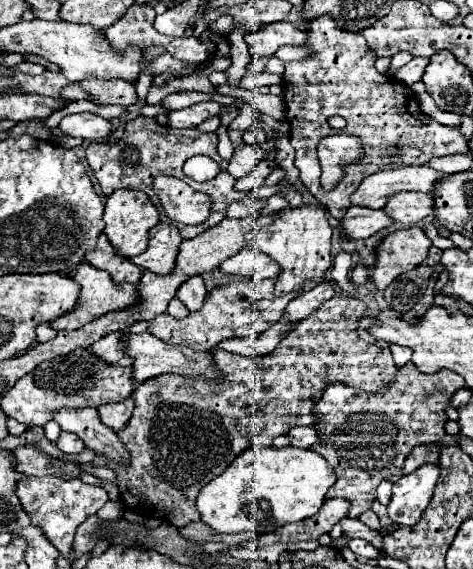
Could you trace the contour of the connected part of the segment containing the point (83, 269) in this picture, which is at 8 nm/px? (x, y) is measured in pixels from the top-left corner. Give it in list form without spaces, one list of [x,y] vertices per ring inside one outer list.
[[[83,260],[83,264],[77,264],[75,268],[71,268],[71,272],[67,272],[67,276],[71,280],[75,280],[77,284],[81,284],[81,292],[79,292],[79,300],[77,300],[75,310],[71,310],[71,312],[67,312],[67,314],[51,320],[51,328],[55,328],[55,330],[75,330],[75,328],[81,328],[89,320],[103,316],[105,312],[127,308],[127,306],[131,306],[131,304],[137,302],[135,284],[115,284],[111,280],[111,276],[107,276],[107,272],[91,268],[85,260]]]

